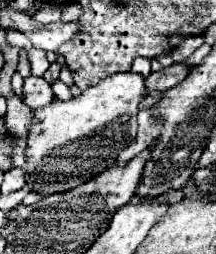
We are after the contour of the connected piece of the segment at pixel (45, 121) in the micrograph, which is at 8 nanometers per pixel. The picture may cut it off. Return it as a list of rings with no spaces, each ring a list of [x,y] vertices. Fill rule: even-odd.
[[[120,72],[114,76],[104,78],[100,84],[90,86],[84,90],[80,96],[70,98],[66,102],[54,100],[52,104],[34,110],[32,114],[32,124],[28,130],[26,138],[26,164],[24,164],[24,174],[26,174],[26,184],[32,192],[38,194],[56,194],[64,192],[70,188],[76,188],[94,176],[102,174],[106,168],[110,168],[116,162],[116,156],[132,144],[136,138],[136,114],[138,114],[138,104],[144,100],[146,86],[144,78],[140,74],[132,72]]]

